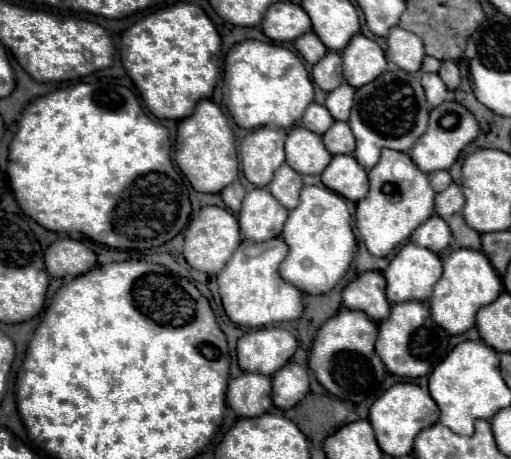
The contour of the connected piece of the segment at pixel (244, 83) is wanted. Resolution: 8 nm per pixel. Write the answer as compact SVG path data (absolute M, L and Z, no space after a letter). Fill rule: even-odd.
M245 40L225 56L225 106L235 124L247 130L259 126L291 128L313 102L313 82L299 55L271 42Z

